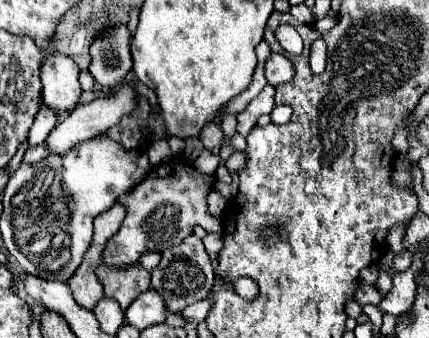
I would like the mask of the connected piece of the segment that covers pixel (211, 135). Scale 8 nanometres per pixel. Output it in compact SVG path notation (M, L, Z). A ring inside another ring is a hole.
M215 121L207 123L207 127L203 127L203 131L199 133L199 141L203 143L205 149L221 147L221 143L223 143L223 131L221 131L221 127Z

